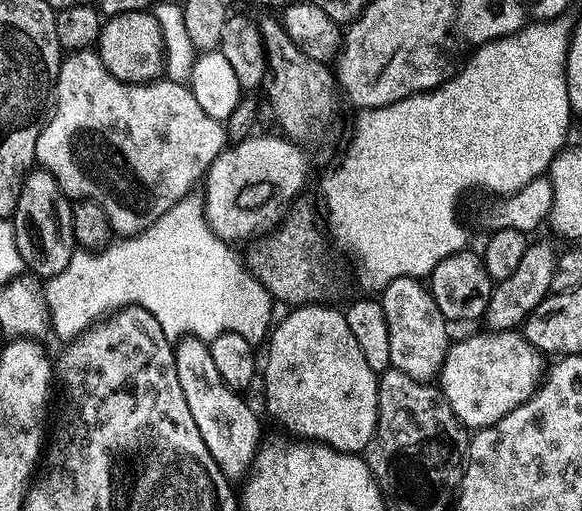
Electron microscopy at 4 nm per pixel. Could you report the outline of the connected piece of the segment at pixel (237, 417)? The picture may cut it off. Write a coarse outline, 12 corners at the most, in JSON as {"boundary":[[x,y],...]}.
{"boundary":[[203,338],[175,340],[178,385],[229,481],[258,450],[256,415]]}

